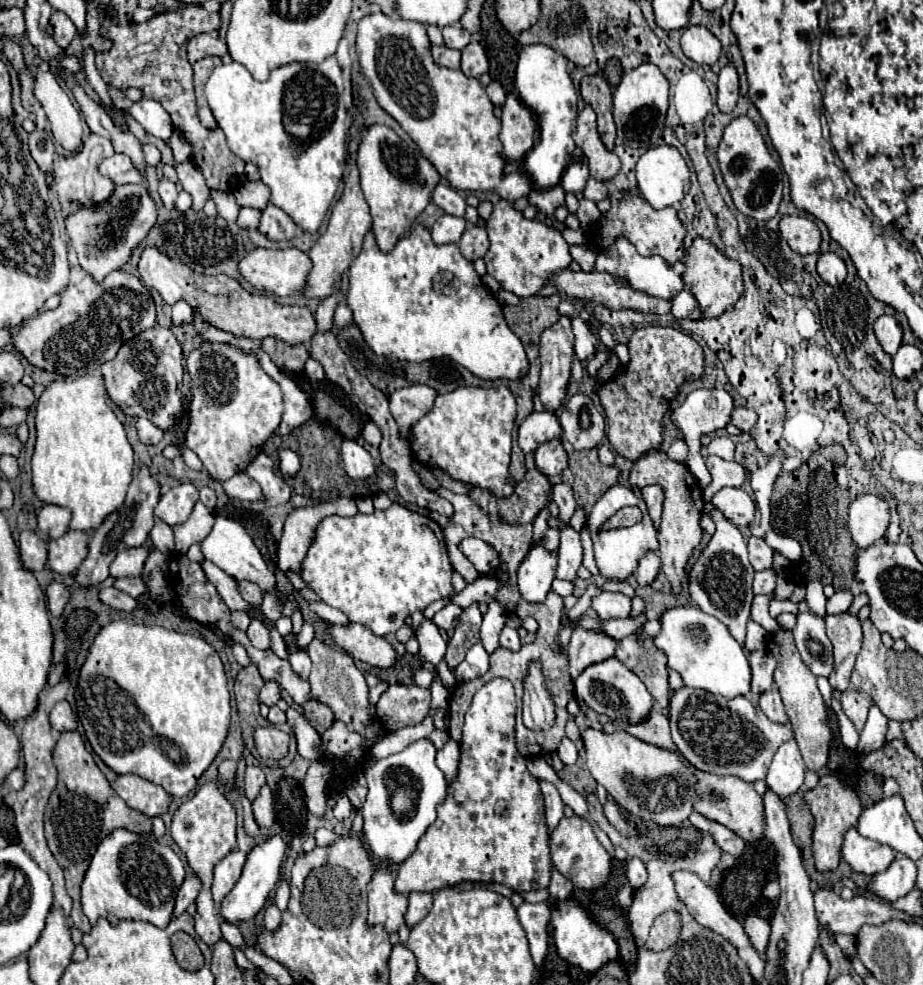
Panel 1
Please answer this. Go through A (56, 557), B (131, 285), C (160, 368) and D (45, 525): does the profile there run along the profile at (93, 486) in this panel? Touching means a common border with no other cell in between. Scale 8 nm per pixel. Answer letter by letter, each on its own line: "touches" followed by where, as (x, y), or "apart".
A: touches (79, 530)
B: touches (74, 377)
C: touches (104, 386)
D: touches (62, 507)

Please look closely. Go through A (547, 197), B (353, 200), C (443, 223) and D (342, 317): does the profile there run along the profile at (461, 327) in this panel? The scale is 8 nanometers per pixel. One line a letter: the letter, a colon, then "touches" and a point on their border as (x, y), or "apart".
A: apart
B: touches (359, 251)
C: touches (436, 244)
D: touches (350, 311)

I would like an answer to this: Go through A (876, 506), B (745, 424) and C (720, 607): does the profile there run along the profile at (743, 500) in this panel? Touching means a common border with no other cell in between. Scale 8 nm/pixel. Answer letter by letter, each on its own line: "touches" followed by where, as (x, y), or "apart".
A: apart
B: apart
C: touches (725, 516)

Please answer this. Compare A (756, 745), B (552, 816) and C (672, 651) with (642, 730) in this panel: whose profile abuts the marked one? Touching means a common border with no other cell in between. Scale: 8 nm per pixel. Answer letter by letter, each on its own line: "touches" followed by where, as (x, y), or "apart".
A: touches (670, 734)
B: apart
C: apart

